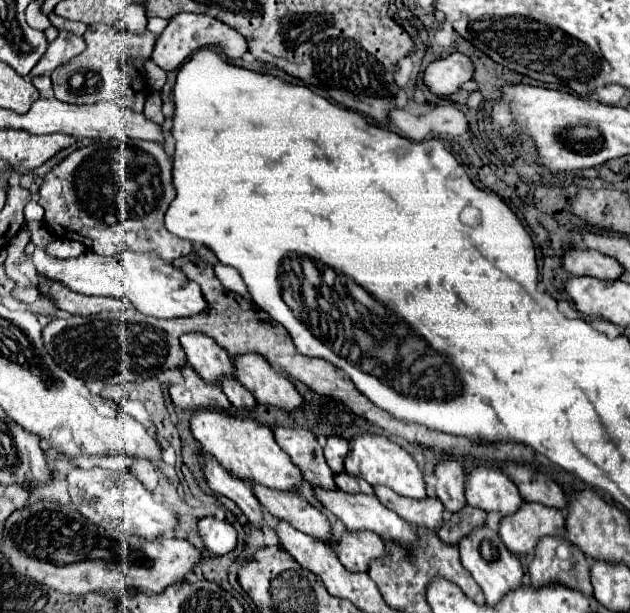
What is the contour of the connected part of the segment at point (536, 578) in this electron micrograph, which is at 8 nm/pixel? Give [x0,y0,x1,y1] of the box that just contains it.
[528,535,592,595]

